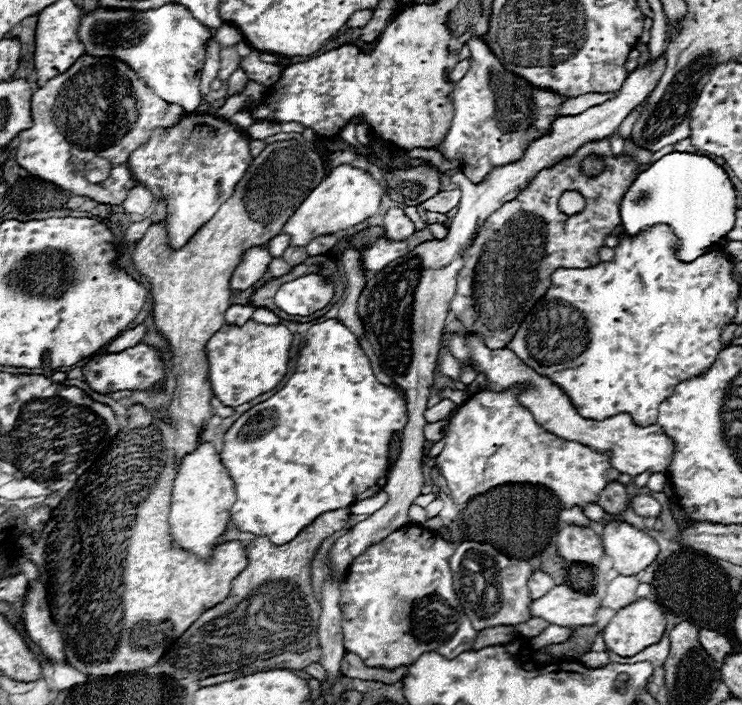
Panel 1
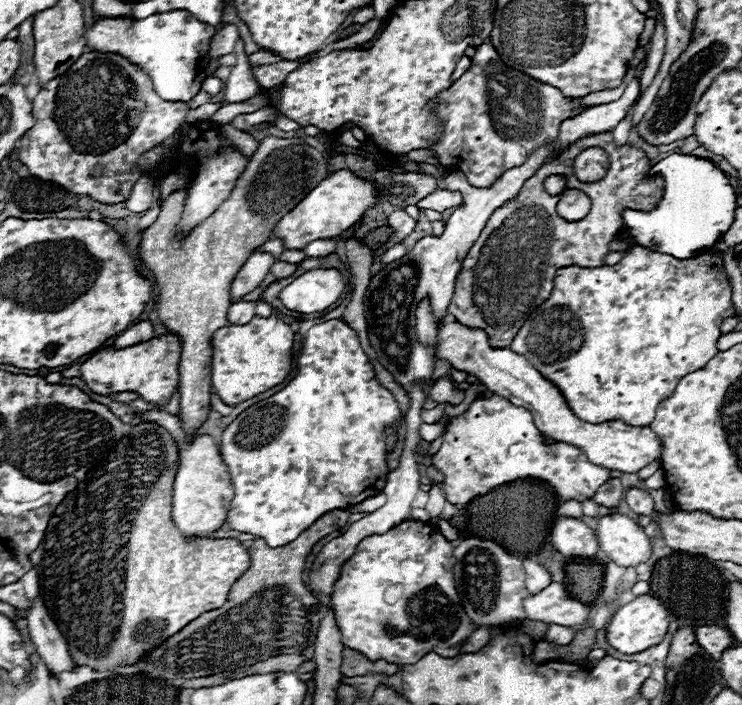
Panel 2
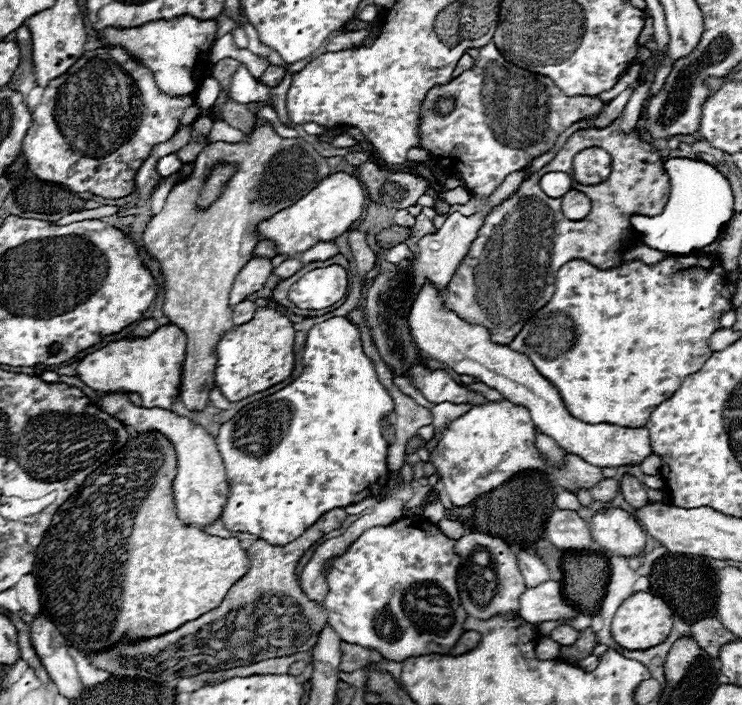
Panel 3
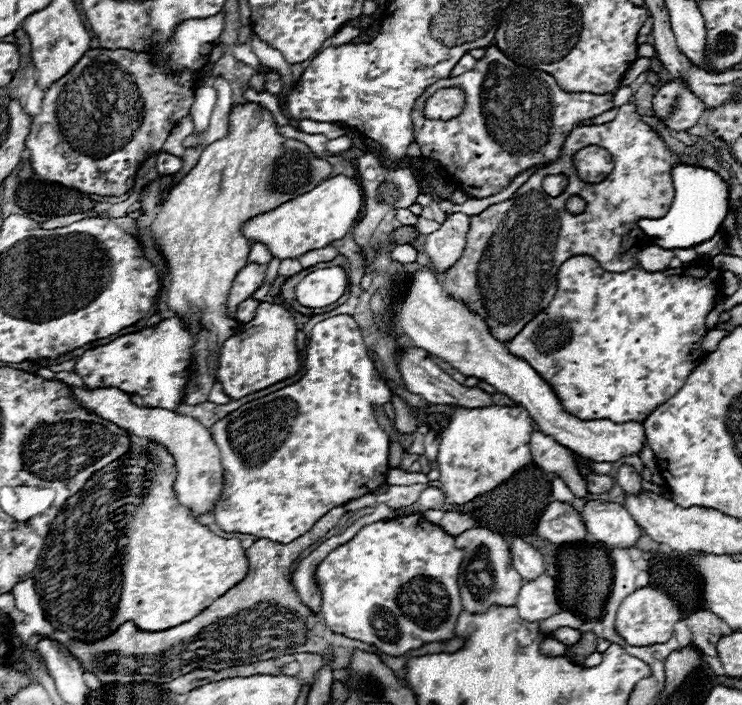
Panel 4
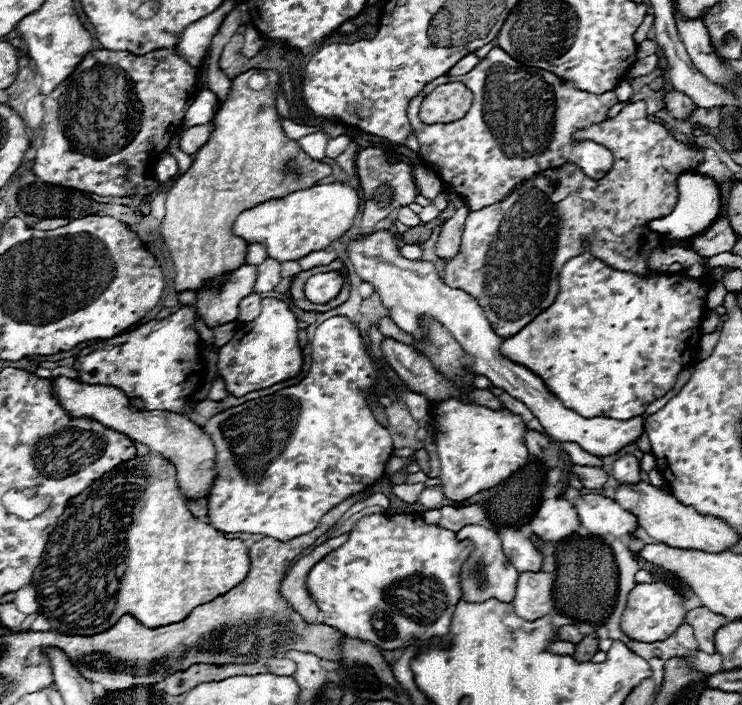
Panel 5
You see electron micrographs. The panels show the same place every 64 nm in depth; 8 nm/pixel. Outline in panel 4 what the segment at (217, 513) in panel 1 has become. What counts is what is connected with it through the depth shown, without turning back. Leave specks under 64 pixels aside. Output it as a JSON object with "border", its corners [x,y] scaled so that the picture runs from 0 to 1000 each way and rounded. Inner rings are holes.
{"border":[[[100,548],[94,550],[100,553],[100,562],[105,565],[108,576],[113,576],[116,582],[127,582],[129,587],[137,587],[137,593],[148,593],[148,599],[164,604],[170,613],[178,613],[189,621],[218,627],[237,652],[240,675],[235,681],[235,695],[240,712],[259,729],[278,729],[288,723],[299,701],[302,670],[294,633],[286,624],[286,616],[267,596],[256,590],[243,590],[221,579],[189,579],[175,567],[170,556],[159,550],[129,550],[129,553],[108,553]]]}

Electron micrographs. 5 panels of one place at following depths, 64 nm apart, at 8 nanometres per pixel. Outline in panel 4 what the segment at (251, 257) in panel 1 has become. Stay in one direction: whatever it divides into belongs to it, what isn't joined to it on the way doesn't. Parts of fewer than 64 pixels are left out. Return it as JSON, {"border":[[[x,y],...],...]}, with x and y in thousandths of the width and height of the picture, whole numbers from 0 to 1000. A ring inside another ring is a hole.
{"border":[[[340,372],[340,374],[329,377],[318,389],[318,394],[313,400],[310,420],[307,420],[307,440],[313,445],[318,443],[318,437],[321,437],[323,428],[329,428],[332,423],[337,423],[353,406],[353,400],[358,394],[358,383],[361,383],[361,374],[345,374],[345,372]]]}

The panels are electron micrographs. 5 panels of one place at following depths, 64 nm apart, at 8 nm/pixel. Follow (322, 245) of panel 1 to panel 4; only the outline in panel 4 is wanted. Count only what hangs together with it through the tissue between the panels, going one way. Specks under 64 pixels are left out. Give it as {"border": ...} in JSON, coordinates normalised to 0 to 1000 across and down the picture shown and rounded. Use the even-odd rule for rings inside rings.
{"border":[[[437,349],[437,352],[426,352],[426,355],[418,355],[418,357],[407,360],[402,369],[404,369],[407,380],[418,380],[429,372],[445,372],[453,363],[456,363],[456,355],[450,349]]]}

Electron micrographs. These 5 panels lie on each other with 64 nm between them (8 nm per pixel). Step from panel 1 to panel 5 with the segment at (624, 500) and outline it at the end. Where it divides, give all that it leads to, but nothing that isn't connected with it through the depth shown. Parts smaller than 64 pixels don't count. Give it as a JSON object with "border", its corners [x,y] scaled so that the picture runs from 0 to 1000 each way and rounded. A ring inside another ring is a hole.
{"border":[[[774,661],[771,664],[774,672],[782,678],[782,684],[795,692],[795,695],[803,695],[803,692],[814,692],[817,681],[819,681],[819,672],[809,664],[798,664],[798,661]]]}

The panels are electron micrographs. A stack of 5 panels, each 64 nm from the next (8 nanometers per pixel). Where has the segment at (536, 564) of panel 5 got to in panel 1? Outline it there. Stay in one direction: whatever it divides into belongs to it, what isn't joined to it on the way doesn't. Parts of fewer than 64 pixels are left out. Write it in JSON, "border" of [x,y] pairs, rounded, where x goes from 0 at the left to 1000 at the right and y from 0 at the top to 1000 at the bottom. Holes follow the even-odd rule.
{"border":[[[722,809],[720,817],[714,820],[712,826],[712,837],[714,837],[714,848],[722,851],[722,848],[730,848],[736,840],[741,840],[747,834],[747,823],[730,811],[730,809]]]}

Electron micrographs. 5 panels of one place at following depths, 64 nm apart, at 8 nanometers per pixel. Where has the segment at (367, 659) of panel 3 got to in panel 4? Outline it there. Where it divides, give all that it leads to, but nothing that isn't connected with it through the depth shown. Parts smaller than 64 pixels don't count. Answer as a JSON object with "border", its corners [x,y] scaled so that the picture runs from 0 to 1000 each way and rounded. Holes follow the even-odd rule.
{"border":[[[453,718],[450,723],[437,729],[410,760],[399,763],[391,772],[372,772],[358,763],[345,766],[332,780],[337,797],[332,820],[315,834],[310,834],[299,848],[294,848],[288,860],[267,871],[267,877],[259,877],[245,888],[235,888],[229,894],[208,899],[189,896],[181,891],[178,882],[170,882],[148,905],[140,905],[137,911],[97,911],[94,925],[108,939],[113,939],[113,945],[121,953],[124,948],[132,948],[129,956],[137,970],[173,970],[183,965],[221,970],[259,953],[261,948],[302,950],[305,945],[332,945],[340,939],[375,933],[380,928],[434,928],[439,919],[447,922],[453,933],[447,939],[447,948],[469,948],[480,919],[509,928],[509,922],[501,913],[491,913],[450,899],[431,871],[418,868],[404,854],[404,845],[391,826],[394,800],[402,794],[402,786],[426,766],[431,766],[442,752],[447,752],[464,729],[466,721]]]}

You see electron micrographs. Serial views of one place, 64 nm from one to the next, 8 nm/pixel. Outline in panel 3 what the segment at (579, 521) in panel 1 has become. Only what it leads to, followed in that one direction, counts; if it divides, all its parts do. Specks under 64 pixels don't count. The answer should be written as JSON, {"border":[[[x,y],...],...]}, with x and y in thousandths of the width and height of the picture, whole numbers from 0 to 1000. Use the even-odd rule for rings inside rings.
{"border":[[[752,698],[749,701],[749,718],[755,721],[755,723],[782,723],[782,712],[779,712],[779,706],[774,704],[774,701],[768,701],[768,698]]]}

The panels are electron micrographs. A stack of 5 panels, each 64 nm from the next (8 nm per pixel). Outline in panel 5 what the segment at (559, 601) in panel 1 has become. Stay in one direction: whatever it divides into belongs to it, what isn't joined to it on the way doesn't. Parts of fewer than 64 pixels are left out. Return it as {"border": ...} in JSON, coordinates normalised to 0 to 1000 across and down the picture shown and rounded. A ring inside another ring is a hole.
{"border":[[[701,814],[695,845],[693,845],[693,868],[706,879],[722,879],[747,868],[744,854],[744,814]]]}

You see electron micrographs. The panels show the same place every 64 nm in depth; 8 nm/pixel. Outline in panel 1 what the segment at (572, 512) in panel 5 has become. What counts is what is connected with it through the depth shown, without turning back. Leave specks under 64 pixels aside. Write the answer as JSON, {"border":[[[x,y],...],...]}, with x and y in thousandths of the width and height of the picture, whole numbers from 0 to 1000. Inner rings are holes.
{"border":[[[757,746],[749,757],[752,786],[771,800],[790,800],[795,806],[806,806],[814,791],[811,763],[801,757],[795,749],[779,746]]]}

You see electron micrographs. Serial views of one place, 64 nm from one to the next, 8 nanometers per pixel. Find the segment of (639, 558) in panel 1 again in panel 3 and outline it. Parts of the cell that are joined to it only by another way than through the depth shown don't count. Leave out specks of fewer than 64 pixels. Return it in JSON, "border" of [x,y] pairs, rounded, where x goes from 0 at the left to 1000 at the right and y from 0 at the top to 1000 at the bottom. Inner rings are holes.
{"border":[[[836,721],[806,726],[795,740],[795,752],[817,789],[852,791],[863,789],[871,774],[871,755],[852,729]]]}

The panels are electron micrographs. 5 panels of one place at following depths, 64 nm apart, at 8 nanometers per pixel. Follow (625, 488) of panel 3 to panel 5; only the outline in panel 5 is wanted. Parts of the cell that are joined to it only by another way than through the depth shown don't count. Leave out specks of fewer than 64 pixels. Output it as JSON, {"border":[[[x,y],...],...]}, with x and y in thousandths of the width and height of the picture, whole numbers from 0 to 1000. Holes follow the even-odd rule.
{"border":[[[841,647],[827,655],[827,678],[836,687],[860,687],[863,684],[863,658],[854,647]]]}

